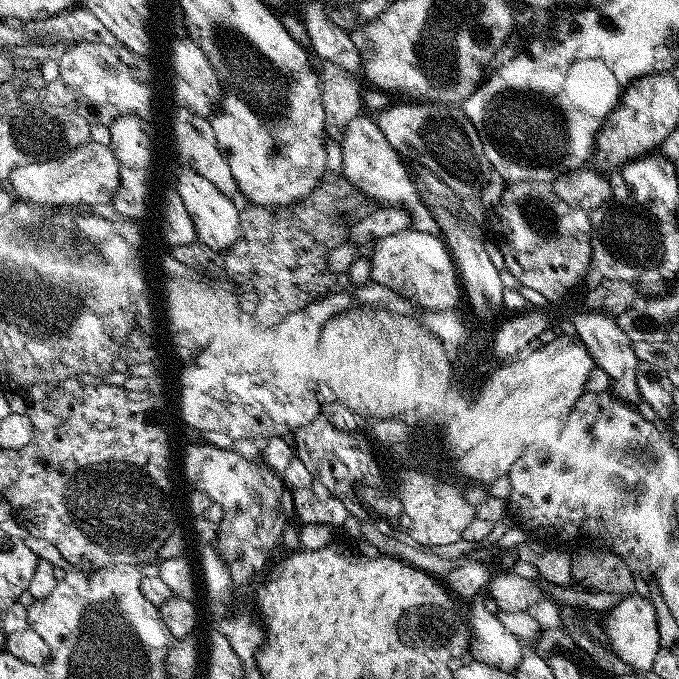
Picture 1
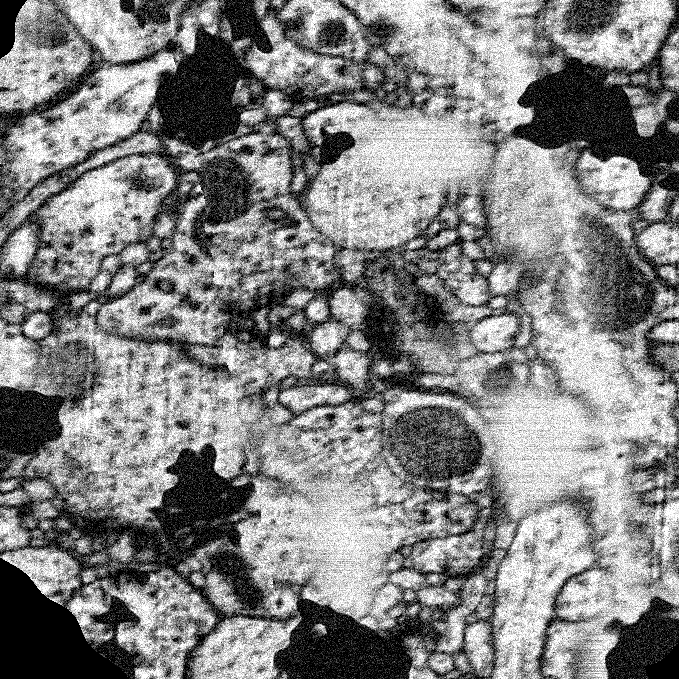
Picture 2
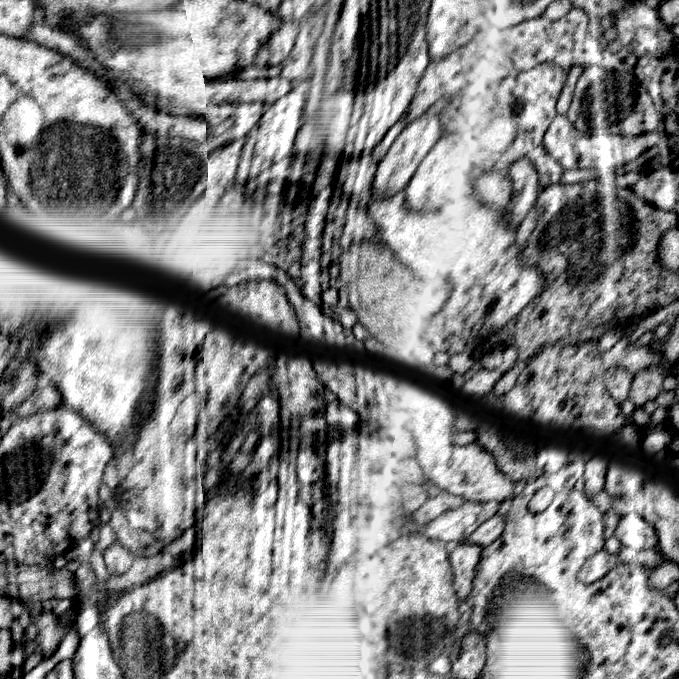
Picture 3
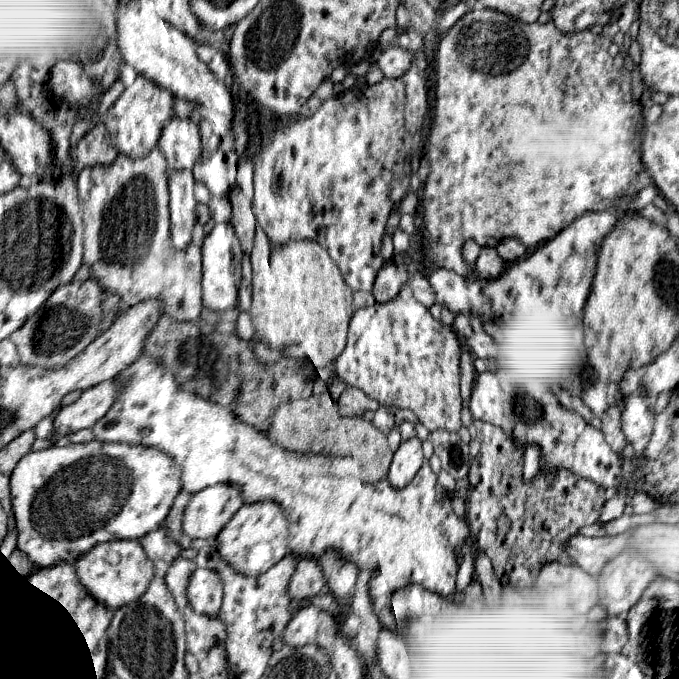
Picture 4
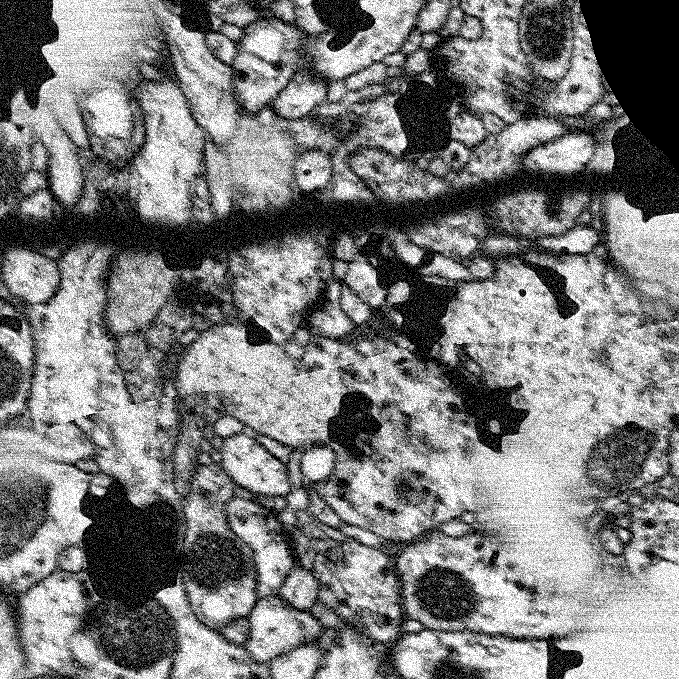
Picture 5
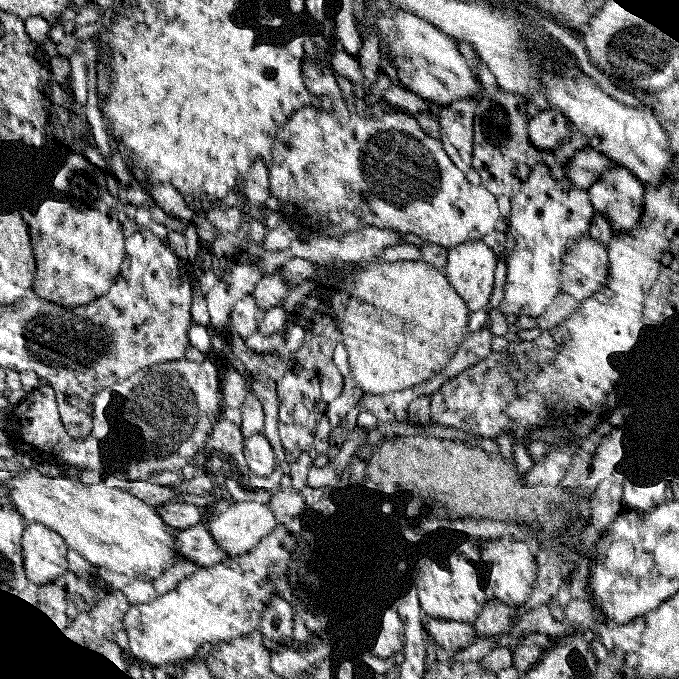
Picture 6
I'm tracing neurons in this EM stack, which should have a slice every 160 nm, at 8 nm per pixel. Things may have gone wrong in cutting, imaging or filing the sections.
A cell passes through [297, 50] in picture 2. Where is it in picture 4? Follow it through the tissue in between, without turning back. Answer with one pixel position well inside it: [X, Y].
[182, 206]

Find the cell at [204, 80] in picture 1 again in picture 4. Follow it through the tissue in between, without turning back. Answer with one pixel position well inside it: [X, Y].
[113, 576]

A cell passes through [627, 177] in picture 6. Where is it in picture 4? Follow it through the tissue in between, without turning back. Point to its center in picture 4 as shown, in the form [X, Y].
[139, 118]

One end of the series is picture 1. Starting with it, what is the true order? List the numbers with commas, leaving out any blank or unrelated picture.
1, 3, 4, 5, 2, 6

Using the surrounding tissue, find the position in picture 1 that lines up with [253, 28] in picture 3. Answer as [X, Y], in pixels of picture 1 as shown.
[387, 31]

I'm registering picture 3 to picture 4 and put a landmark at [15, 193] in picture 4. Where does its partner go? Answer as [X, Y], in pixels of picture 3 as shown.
[16, 174]

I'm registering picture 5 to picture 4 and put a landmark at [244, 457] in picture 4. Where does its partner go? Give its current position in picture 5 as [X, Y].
[98, 304]

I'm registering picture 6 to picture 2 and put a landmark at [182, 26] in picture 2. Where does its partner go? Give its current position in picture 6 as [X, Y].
[567, 112]

